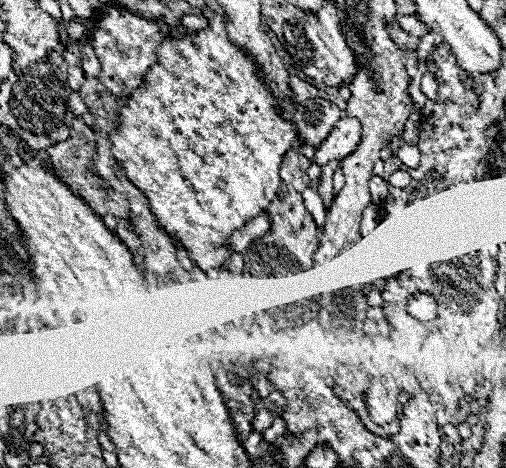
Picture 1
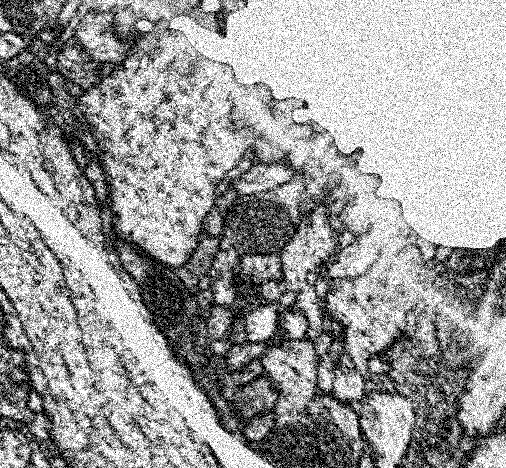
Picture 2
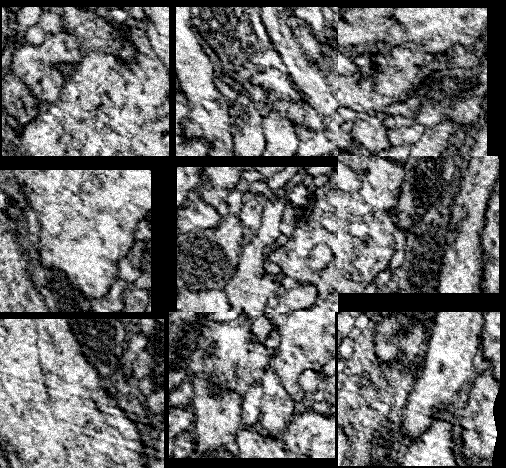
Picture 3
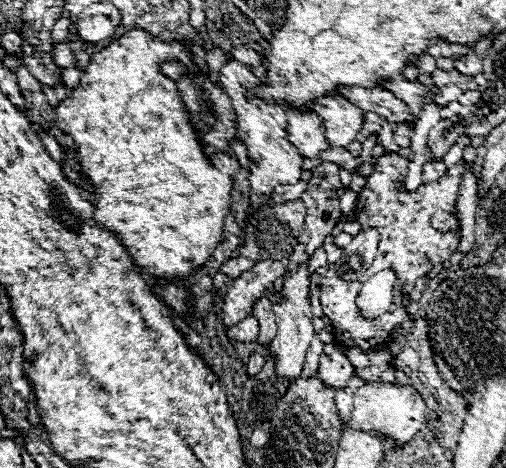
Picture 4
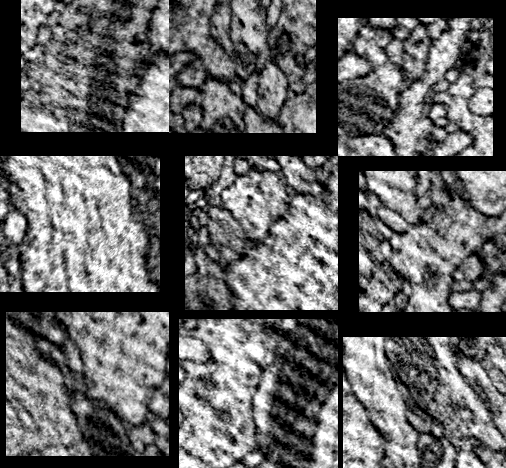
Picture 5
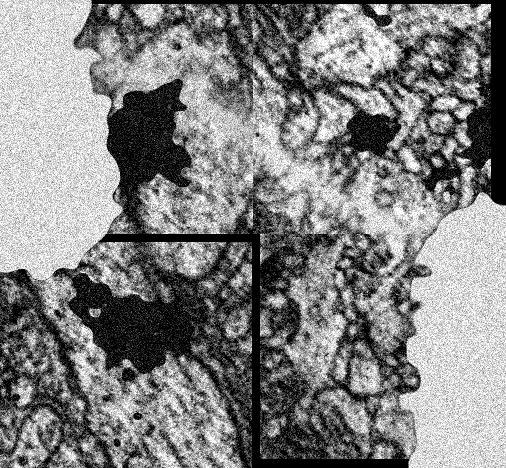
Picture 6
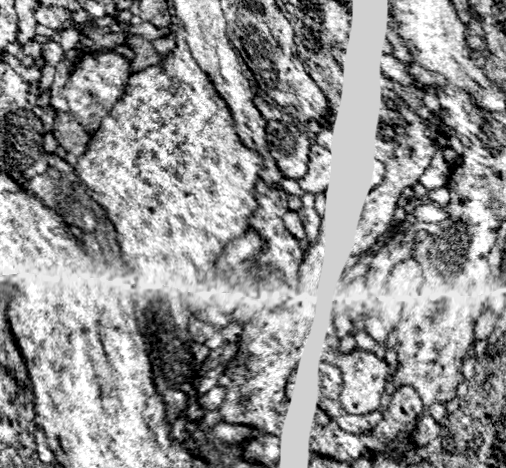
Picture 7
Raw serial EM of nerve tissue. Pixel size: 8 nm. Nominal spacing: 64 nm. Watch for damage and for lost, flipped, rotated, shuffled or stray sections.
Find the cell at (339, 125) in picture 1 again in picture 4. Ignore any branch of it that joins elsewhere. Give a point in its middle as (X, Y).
(341, 118)

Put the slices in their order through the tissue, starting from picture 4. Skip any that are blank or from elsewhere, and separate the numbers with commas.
4, 6, 2, 3, 5, 7, 1

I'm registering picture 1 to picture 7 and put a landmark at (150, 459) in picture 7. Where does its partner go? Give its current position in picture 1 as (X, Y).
(225, 465)

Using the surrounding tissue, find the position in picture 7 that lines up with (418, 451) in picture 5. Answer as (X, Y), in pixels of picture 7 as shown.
(270, 136)

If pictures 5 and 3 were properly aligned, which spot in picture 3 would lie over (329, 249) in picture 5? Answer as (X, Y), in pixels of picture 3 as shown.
(117, 105)

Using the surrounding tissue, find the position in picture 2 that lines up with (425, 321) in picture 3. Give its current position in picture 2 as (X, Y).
(474, 290)

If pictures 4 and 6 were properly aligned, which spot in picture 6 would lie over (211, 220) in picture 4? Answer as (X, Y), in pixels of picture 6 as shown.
(229, 221)

